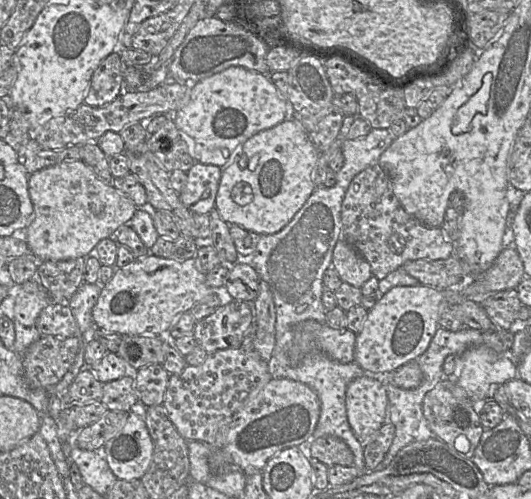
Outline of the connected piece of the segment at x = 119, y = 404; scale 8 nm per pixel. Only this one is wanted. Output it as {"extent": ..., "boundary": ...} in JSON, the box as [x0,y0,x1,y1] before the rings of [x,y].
{"extent":[101,375,137,412],"boundary":[[[130,375],[107,382],[103,386],[101,402],[108,410],[131,412],[131,407],[137,401],[135,379]]]}

